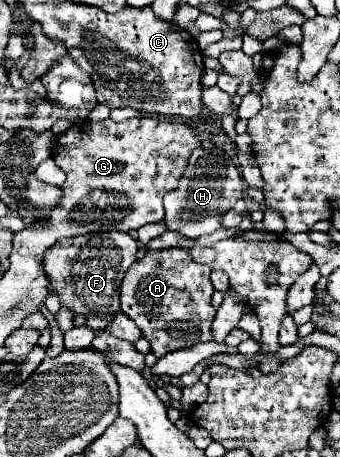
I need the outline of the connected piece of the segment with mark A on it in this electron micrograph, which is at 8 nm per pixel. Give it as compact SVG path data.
M187 248L147 252L125 272L121 284L121 310L141 328L141 334L149 340L151 352L157 358L171 350L211 340L211 322L215 318L211 296L215 288L209 276L211 268L195 264Z

